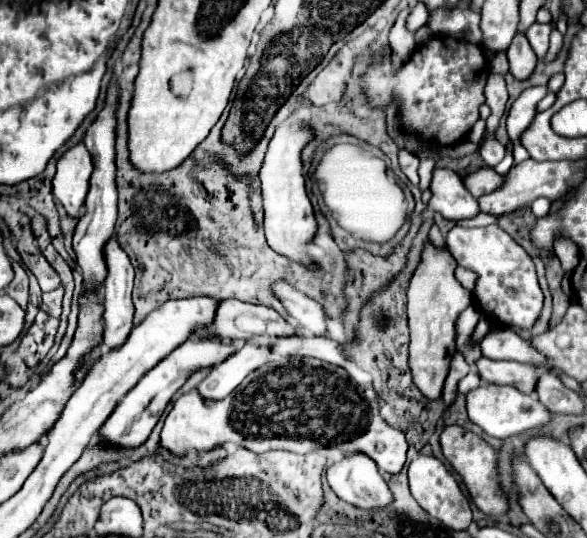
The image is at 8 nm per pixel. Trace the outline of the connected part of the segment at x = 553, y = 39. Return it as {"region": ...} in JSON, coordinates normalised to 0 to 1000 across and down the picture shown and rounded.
{"region":[[[940,54],[940,65],[937,65],[937,91],[934,91],[930,113],[944,110],[944,102],[954,95],[954,87],[957,87],[957,65],[954,65],[947,54]]]}

